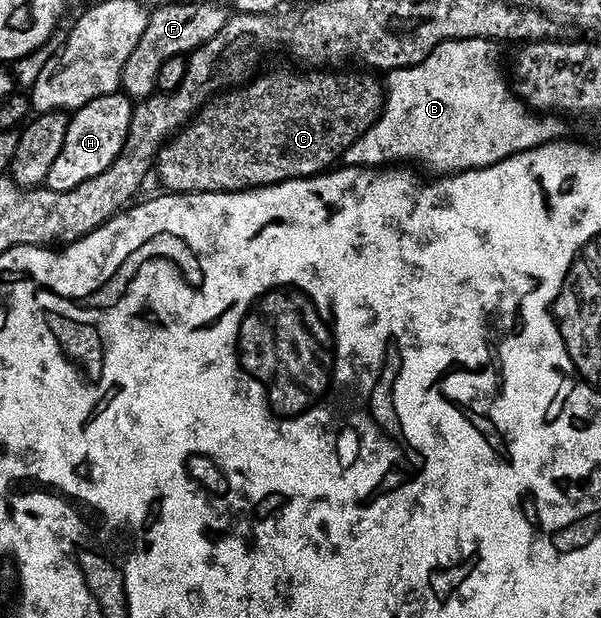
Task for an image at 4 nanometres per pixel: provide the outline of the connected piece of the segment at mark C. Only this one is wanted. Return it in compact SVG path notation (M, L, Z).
M301 70L305 72L269 72L266 76L258 75L256 78L248 81L244 86L238 86L232 90L222 91L220 94L213 97L212 100L209 101L208 104L205 105L204 108L201 109L200 112L197 113L196 116L193 117L192 120L189 121L188 124L185 125L184 128L181 129L180 132L177 132L171 139L165 141L164 144L161 145L161 149L159 150L159 154L157 155L157 163L155 165L155 176L158 176L161 179L162 189L168 190L170 192L239 192L243 188L262 188L265 184L278 184L279 182L283 182L284 180L294 180L295 178L299 178L300 176L316 176L317 173L326 171L330 166L336 165L338 163L337 160L346 155L347 149L351 147L353 143L364 132L372 126L373 121L377 119L381 105L383 103L383 84L376 80L378 77L376 75L370 74L365 70L353 70L357 72L345 72L349 70L341 70L341 72L336 76L336 71L333 70Z

